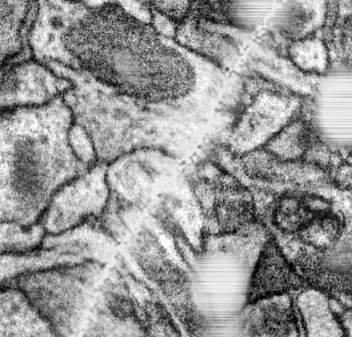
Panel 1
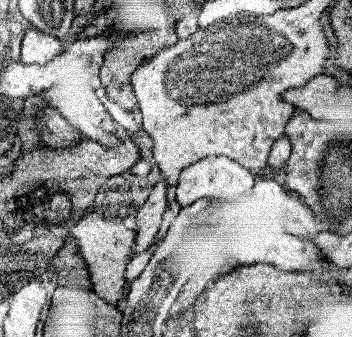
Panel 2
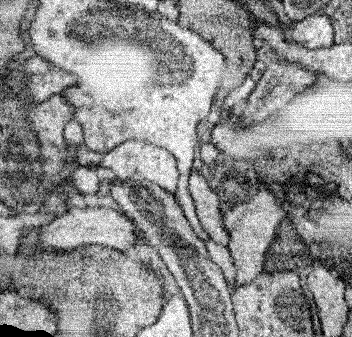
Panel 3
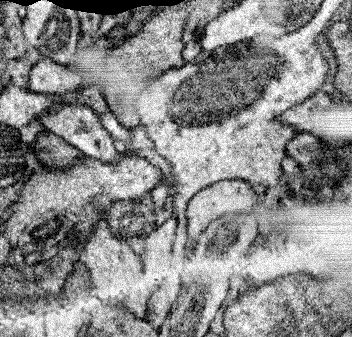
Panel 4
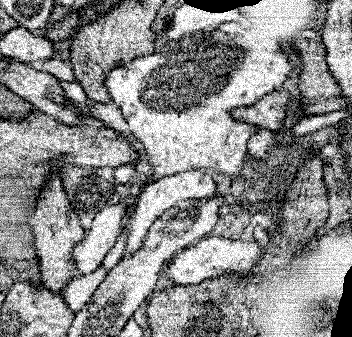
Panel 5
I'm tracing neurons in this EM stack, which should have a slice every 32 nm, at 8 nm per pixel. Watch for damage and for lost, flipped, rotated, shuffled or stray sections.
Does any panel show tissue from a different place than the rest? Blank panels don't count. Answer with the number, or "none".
none

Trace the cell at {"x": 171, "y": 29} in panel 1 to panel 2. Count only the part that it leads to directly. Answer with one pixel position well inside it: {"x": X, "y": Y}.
{"x": 186, "y": 27}

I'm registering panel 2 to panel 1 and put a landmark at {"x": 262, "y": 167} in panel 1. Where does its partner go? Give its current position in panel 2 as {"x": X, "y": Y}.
{"x": 88, "y": 163}

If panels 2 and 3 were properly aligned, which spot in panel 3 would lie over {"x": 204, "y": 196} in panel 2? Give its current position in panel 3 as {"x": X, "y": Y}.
{"x": 149, "y": 179}

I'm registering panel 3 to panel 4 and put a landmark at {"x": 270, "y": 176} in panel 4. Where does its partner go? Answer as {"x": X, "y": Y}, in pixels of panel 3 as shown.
{"x": 93, "y": 139}

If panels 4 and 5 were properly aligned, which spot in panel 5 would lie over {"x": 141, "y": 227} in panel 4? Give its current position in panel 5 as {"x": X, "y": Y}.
{"x": 94, "y": 201}

